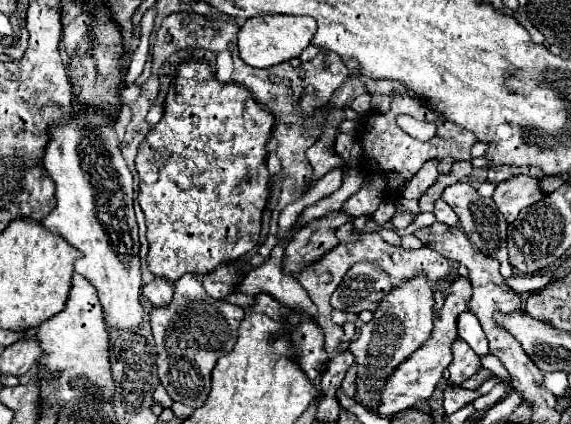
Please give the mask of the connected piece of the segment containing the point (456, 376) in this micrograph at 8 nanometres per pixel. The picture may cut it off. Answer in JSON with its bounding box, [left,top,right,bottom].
[449,338,481,384]

